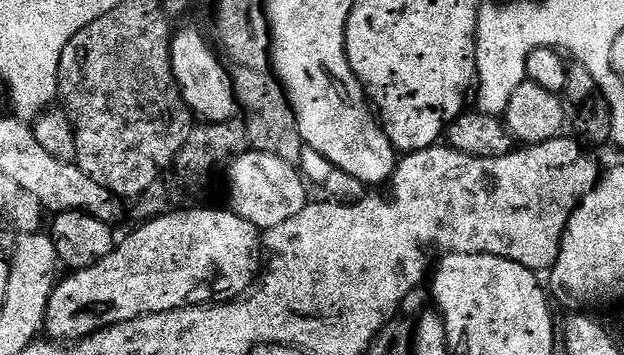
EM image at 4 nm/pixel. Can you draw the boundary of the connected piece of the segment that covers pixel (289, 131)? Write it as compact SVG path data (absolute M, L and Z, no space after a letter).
M235 68L229 84L235 95L236 105L245 117L248 145L254 151L276 156L290 164L299 162L303 152L305 153L305 145L291 103L287 101L287 94L278 79L265 72Z

